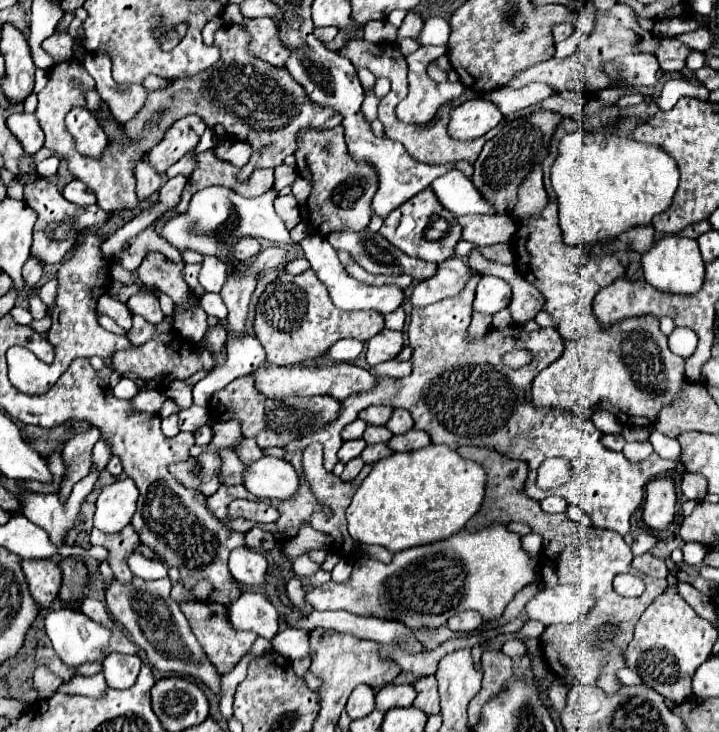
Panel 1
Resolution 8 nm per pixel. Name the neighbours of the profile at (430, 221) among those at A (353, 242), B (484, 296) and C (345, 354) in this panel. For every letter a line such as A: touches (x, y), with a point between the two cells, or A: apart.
A: touches (403, 251)
B: apart
C: apart

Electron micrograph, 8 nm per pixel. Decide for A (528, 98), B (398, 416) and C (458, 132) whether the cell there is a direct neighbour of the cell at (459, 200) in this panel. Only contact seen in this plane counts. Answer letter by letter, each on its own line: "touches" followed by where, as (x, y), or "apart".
A: apart
B: apart
C: apart

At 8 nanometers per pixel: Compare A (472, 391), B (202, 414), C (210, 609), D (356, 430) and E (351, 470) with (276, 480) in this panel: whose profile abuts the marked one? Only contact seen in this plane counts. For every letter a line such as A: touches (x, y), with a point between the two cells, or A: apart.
A: touches (298, 482)
B: apart
C: apart
D: apart
E: apart

